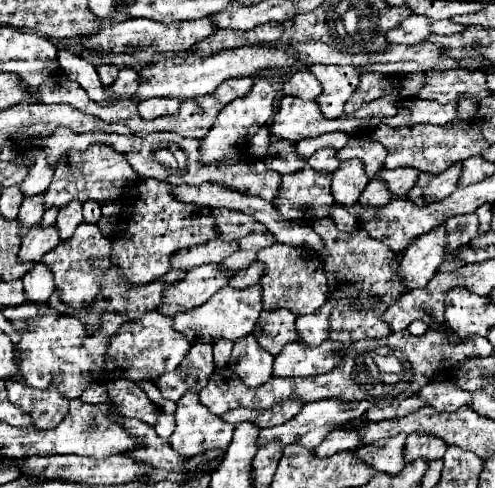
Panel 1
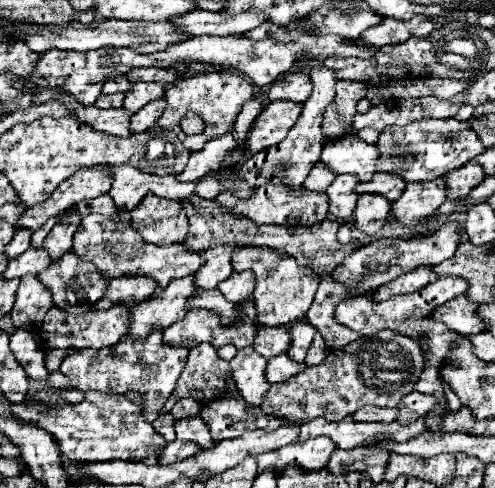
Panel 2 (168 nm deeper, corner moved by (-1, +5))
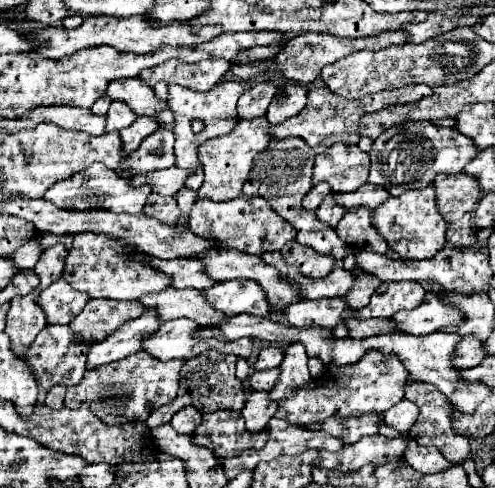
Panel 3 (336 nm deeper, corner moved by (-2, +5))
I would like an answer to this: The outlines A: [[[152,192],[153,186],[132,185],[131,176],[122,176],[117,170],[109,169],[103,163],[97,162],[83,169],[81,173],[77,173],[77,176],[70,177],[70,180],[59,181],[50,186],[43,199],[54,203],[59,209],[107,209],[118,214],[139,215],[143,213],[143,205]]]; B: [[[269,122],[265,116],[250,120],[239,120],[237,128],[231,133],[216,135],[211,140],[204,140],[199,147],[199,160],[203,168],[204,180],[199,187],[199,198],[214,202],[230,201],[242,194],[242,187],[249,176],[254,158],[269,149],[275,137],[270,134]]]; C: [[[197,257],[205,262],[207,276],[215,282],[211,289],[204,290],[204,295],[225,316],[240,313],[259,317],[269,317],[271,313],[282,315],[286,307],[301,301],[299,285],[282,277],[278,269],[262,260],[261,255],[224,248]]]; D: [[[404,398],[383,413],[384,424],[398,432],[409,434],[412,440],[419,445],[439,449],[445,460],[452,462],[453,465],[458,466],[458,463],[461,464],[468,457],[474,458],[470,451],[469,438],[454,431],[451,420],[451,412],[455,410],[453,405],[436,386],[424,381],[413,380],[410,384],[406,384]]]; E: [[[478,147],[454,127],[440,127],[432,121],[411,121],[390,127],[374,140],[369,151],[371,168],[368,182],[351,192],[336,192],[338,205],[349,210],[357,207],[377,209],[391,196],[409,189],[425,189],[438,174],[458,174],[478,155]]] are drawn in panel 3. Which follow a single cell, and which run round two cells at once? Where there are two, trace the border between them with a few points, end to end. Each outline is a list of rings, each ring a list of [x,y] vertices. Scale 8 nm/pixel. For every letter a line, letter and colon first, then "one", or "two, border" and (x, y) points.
A: one
B: one
C: two, border (215, 282), (235, 277), (254, 280), (265, 293), (271, 312)
D: two, border (405, 398), (412, 400), (418, 408), (417, 419), (409, 427), (408, 433)
E: two, border (367, 182), (379, 184), (390, 196)

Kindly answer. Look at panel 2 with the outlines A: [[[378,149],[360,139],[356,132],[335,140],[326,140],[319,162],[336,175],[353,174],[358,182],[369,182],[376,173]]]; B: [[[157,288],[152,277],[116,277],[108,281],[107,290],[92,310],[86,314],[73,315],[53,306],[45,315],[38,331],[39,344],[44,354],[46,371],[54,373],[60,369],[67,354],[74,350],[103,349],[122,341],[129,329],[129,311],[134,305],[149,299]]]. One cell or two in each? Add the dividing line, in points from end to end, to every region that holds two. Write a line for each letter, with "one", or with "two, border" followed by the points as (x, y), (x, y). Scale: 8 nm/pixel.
A: one
B: two, border (92, 310), (105, 310), (115, 304), (122, 304), (129, 310)

